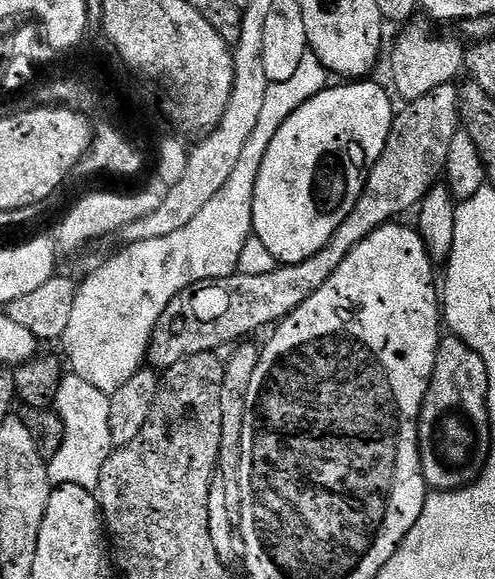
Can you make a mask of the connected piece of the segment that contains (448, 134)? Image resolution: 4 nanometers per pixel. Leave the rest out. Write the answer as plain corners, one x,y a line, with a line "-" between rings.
456,83
435,86
423,98
415,98
404,105
405,109
398,111
393,117
391,134
387,138
387,146
383,146
383,154
373,163
369,170
369,177
365,180
363,194
359,194
359,202
351,209
351,214
343,218
339,230
327,238
327,246
319,250
319,254
311,254
298,264
281,264
271,274
234,274
225,276
221,280
204,280
199,284
192,284
187,290
183,290
176,295
167,306
167,309
160,315
159,322
156,323
155,330
152,332
151,342
149,343
148,363
157,370
167,370
183,358
191,358
200,352
217,352
213,344
219,350
224,349
227,344
244,341
252,337
252,332
257,332
260,328
268,329
276,326
290,316
343,262
345,255
353,249
356,244
363,242
377,228
384,224
396,221
404,212
412,213
420,205
421,200
434,186
442,179
445,167
447,166
447,153
450,151
451,140
459,131
461,124
461,111
459,110
459,98
457,97
459,88

